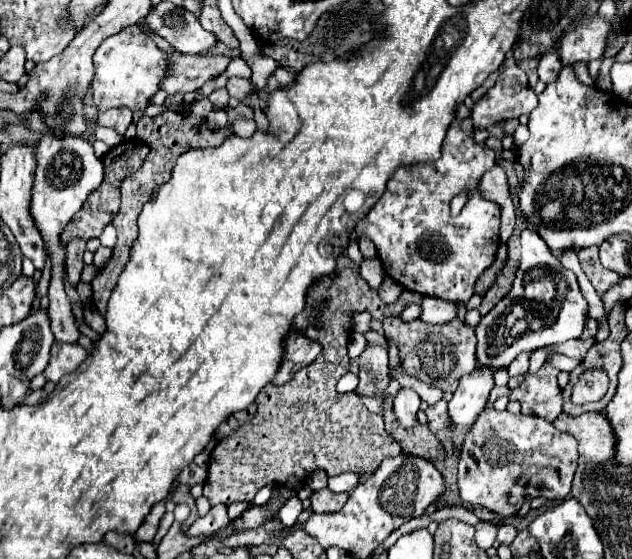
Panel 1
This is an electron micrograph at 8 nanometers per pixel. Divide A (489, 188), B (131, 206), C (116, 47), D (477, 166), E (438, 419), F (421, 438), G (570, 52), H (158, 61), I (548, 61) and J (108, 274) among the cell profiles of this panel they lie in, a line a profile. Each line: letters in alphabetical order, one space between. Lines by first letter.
A
B J
C H
D
E
F
G
I

